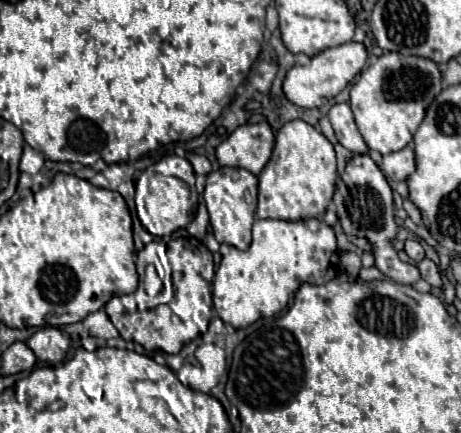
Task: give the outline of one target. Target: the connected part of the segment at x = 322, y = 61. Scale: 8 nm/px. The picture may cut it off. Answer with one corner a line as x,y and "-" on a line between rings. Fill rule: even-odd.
346,42
336,48
328,48
314,56
308,66
294,66
284,80
284,94
290,102
302,108
320,108
330,98
334,98
338,92
342,92
348,82
366,66
368,50
362,42

